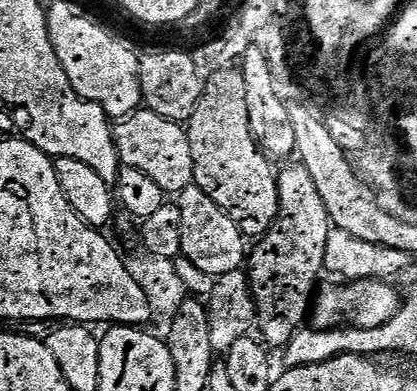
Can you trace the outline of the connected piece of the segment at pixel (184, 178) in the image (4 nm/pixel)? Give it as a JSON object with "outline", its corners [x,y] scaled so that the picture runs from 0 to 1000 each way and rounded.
{"outline":[[[345,274],[319,289],[314,299],[295,302],[276,322],[273,348],[290,414],[341,437],[341,448],[360,448],[360,458],[369,458],[369,468],[379,468],[379,478],[388,478],[393,496],[429,499],[441,481],[463,471],[465,396],[456,396],[456,355],[439,317],[388,304],[384,294],[362,289],[353,274]]]}

